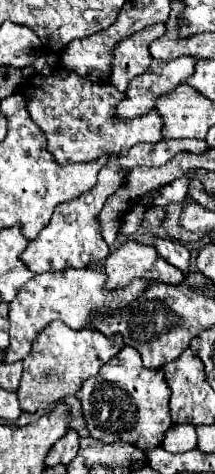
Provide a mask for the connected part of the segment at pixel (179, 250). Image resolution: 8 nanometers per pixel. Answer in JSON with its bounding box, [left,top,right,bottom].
[153,238,189,276]

